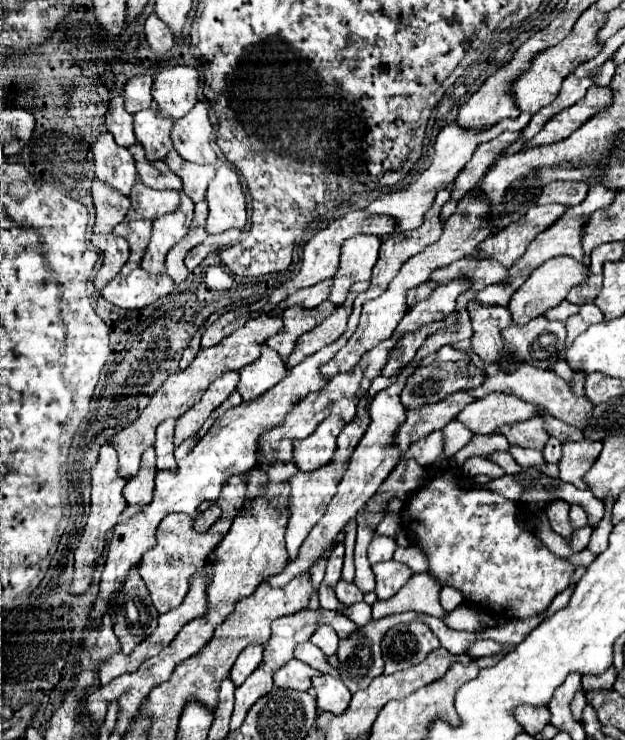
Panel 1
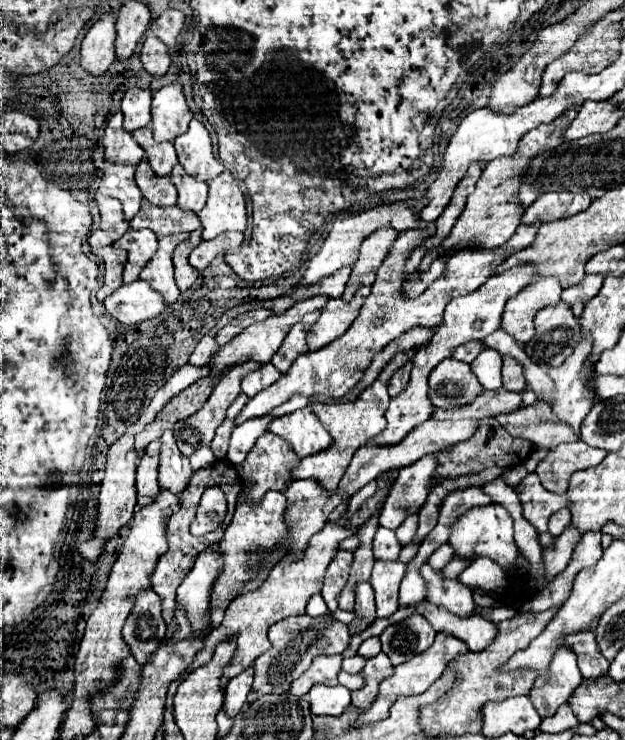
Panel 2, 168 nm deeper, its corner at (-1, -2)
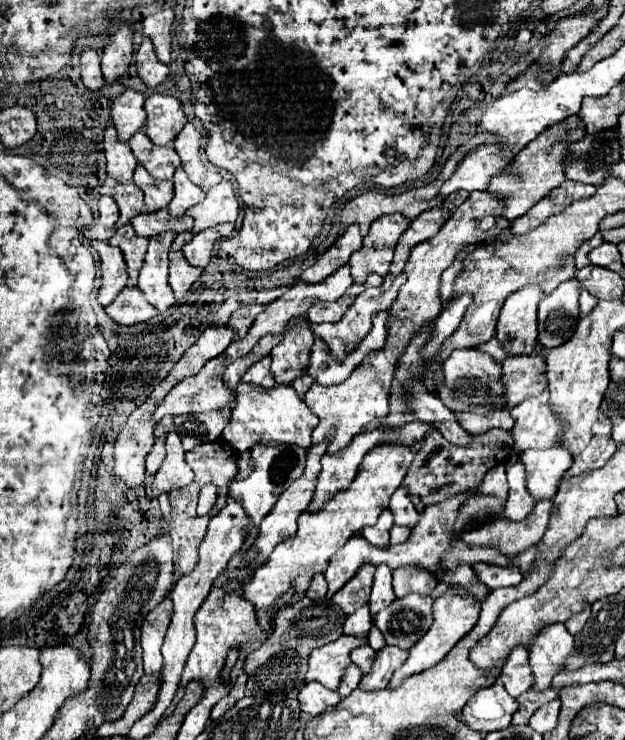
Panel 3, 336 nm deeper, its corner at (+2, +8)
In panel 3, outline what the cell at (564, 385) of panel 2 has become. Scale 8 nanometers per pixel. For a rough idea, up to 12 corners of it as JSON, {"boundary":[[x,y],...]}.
{"boundary":[[548,389],[510,409],[514,451],[552,447],[564,423]]}

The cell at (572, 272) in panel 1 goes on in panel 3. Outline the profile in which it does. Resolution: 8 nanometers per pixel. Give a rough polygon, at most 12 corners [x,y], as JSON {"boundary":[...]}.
{"boundary":[[538,285],[512,293],[496,337],[510,355],[538,345]]}

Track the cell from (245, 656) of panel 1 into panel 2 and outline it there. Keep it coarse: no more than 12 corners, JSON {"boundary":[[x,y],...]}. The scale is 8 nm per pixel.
{"boundary":[[253,665],[229,681],[223,703],[229,717],[243,707],[253,683]]}

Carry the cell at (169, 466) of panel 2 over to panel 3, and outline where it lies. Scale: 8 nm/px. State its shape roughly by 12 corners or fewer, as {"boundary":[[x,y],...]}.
{"boundary":[[174,431],[166,439],[162,467],[154,475],[154,497],[186,487],[194,479]]}

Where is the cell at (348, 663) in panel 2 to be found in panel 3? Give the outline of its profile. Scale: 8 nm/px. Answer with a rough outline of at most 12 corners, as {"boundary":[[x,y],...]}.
{"boundary":[[370,647],[352,651],[354,663],[364,675],[370,673],[376,651]]}

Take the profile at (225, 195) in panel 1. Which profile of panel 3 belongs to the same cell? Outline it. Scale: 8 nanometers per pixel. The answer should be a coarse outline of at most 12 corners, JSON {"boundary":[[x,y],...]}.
{"boundary":[[222,181],[194,205],[194,233],[234,223],[240,203]]}

